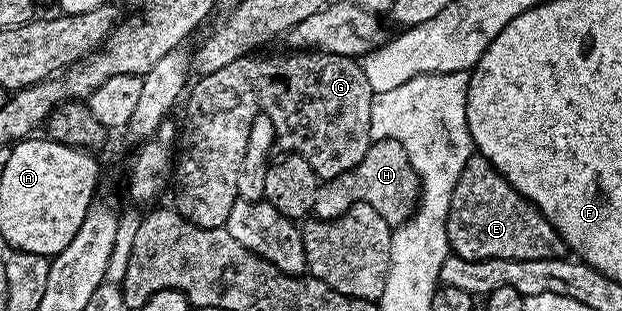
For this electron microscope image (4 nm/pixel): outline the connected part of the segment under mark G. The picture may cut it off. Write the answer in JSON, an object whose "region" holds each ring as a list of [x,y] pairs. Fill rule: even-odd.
{"region":[[[300,49],[298,52],[288,52],[289,54],[271,54],[268,58],[255,58],[256,56],[244,56],[233,60],[233,64],[225,64],[225,68],[221,68],[212,74],[204,74],[198,80],[199,83],[195,87],[190,87],[187,98],[187,119],[183,122],[183,135],[179,138],[179,150],[177,146],[177,161],[173,166],[173,187],[175,186],[175,202],[173,209],[179,213],[185,220],[189,220],[194,226],[201,228],[223,228],[226,227],[229,220],[229,212],[233,208],[233,204],[237,201],[237,170],[241,165],[241,158],[245,156],[245,148],[249,141],[250,122],[258,114],[268,114],[272,118],[276,132],[281,138],[281,146],[287,152],[294,152],[301,155],[305,160],[309,160],[309,168],[313,168],[315,175],[321,180],[328,178],[336,178],[345,172],[349,172],[353,168],[357,168],[357,164],[361,164],[361,160],[365,156],[365,152],[369,152],[373,141],[371,129],[369,128],[369,120],[371,119],[371,100],[372,93],[369,88],[369,80],[365,80],[365,72],[362,65],[354,57],[345,55],[333,55],[324,52],[316,52],[314,49]]]}

